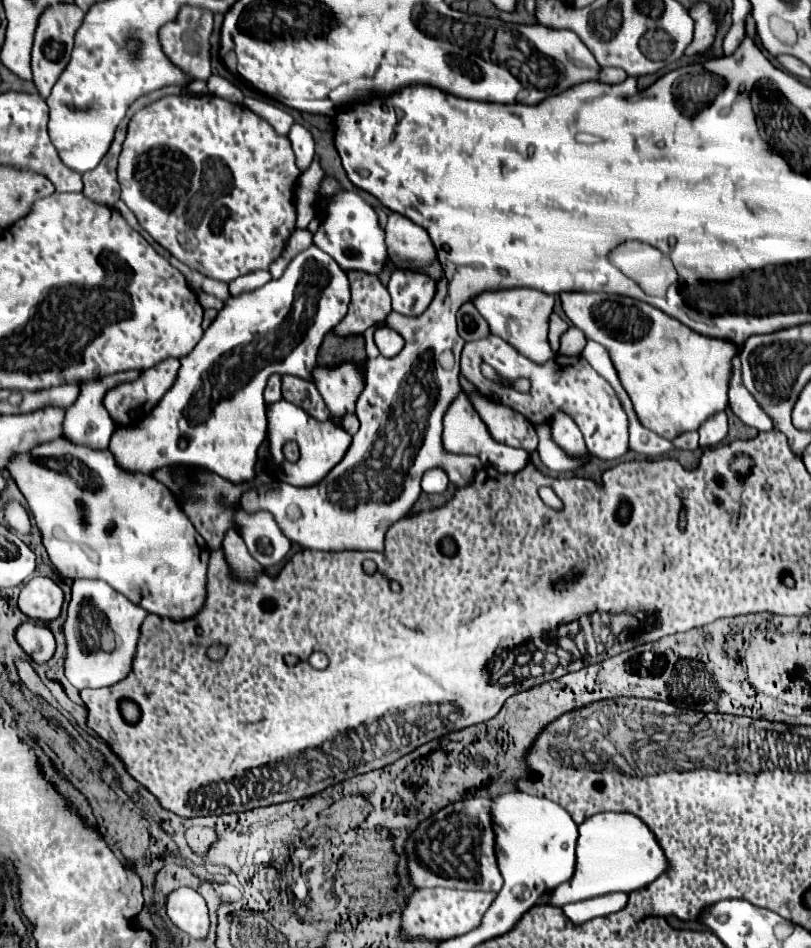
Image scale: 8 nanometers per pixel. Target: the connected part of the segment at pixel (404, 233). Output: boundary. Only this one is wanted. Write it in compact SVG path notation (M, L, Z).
M390 212L388 216L386 246L390 260L398 268L410 268L410 262L416 266L426 266L436 256L426 230L398 212Z

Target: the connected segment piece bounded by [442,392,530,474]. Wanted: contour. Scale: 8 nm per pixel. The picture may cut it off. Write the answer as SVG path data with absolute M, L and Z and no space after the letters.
M460 392L454 402L448 406L446 414L444 414L444 430L442 430L442 446L446 452L450 454L472 454L478 456L482 460L482 464L486 466L494 466L498 472L518 472L520 468L526 466L526 462L530 460L530 454L522 448L512 448L506 446L502 442L496 442L490 432L488 426L482 422L480 414L474 410L474 406L470 406L470 398L466 392Z

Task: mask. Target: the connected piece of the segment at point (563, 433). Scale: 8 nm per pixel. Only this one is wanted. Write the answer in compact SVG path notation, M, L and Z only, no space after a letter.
M556 412L550 420L552 426L552 438L562 446L570 456L584 456L586 444L582 440L580 428L574 424L574 420L566 412Z

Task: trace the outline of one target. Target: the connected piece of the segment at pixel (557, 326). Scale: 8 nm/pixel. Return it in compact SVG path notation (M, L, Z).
M552 312L552 316L550 316L550 332L548 332L548 338L550 338L550 346L552 346L554 350L558 350L560 336L562 336L562 332L566 332L566 328L568 328L568 324L566 324L558 314Z

